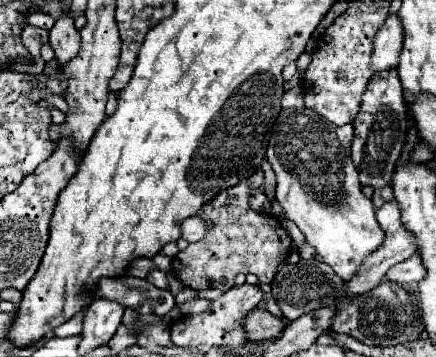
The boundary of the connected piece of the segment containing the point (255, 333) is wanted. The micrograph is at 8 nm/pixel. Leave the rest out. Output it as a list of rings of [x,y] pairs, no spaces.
[[[250,310],[242,322],[246,328],[246,336],[250,340],[278,338],[286,326],[282,320],[274,318],[270,312],[264,310]]]

